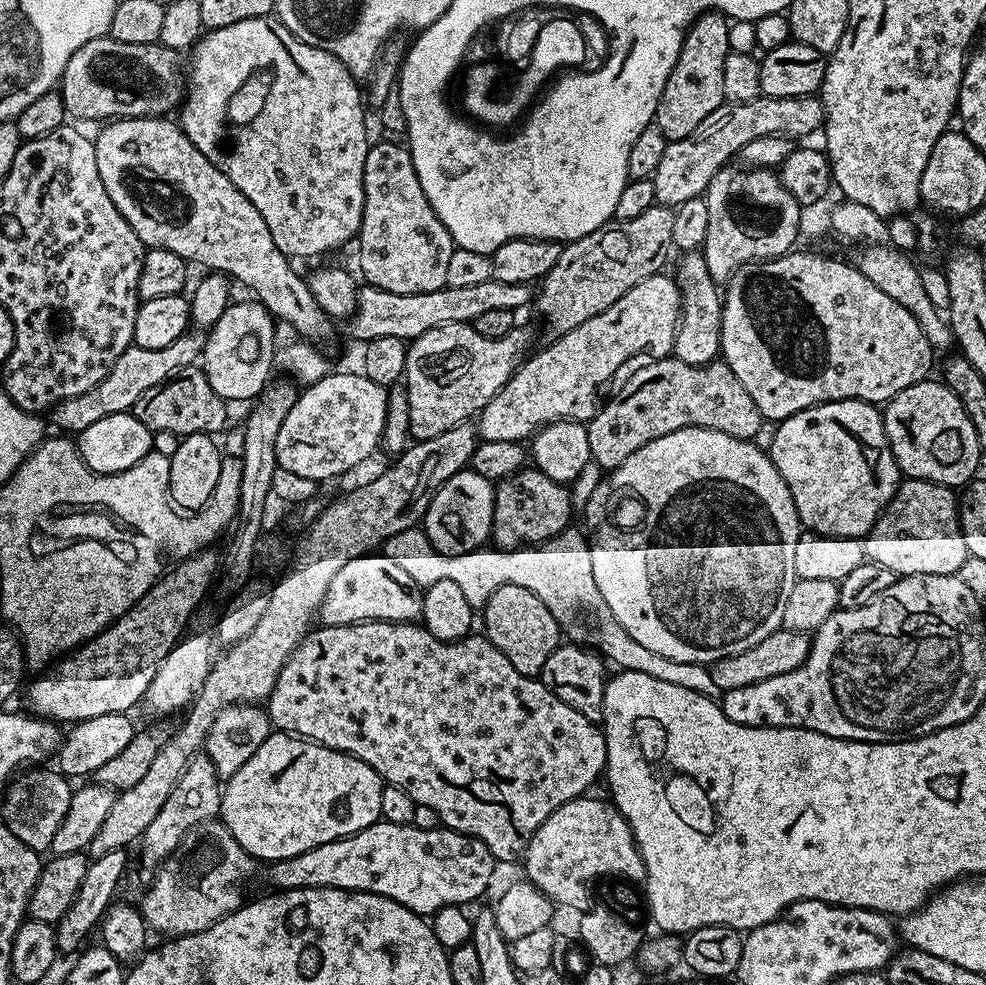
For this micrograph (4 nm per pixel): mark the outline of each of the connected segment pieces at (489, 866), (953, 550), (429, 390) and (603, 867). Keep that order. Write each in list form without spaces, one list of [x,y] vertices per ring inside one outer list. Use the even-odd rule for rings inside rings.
[[[377,822],[353,836],[334,842],[326,842],[314,850],[306,850],[289,860],[278,860],[267,865],[268,880],[276,890],[289,888],[345,888],[347,892],[369,892],[390,898],[411,912],[425,918],[448,904],[468,906],[488,888],[492,871],[498,868],[490,850],[481,840],[464,836],[453,828],[438,827],[430,830],[417,828],[415,824],[385,824]]]
[[[905,479],[892,495],[892,501],[880,513],[871,532],[863,537],[863,542],[867,559],[878,566],[886,566],[886,570],[894,570],[897,577],[914,574],[954,576],[969,558],[966,538],[962,538],[960,529],[957,493],[947,484],[932,484],[929,480]]]
[[[471,323],[443,324],[411,341],[402,377],[410,402],[411,439],[429,440],[471,421],[506,386],[525,359],[527,348],[528,332],[523,326],[511,328],[502,338],[486,338]]]
[[[585,794],[558,806],[530,838],[522,857],[527,883],[542,890],[553,905],[587,909],[591,880],[596,882],[608,877],[637,882],[645,879],[644,863],[626,818],[622,818],[615,804],[604,800]]]

